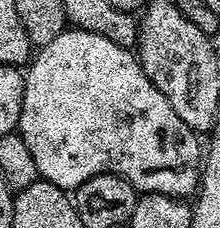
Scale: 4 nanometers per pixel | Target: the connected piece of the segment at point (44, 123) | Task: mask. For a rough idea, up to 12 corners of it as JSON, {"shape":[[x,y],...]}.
{"shape":[[65,28],[18,132],[65,191],[191,198],[202,141],[132,49]]}

